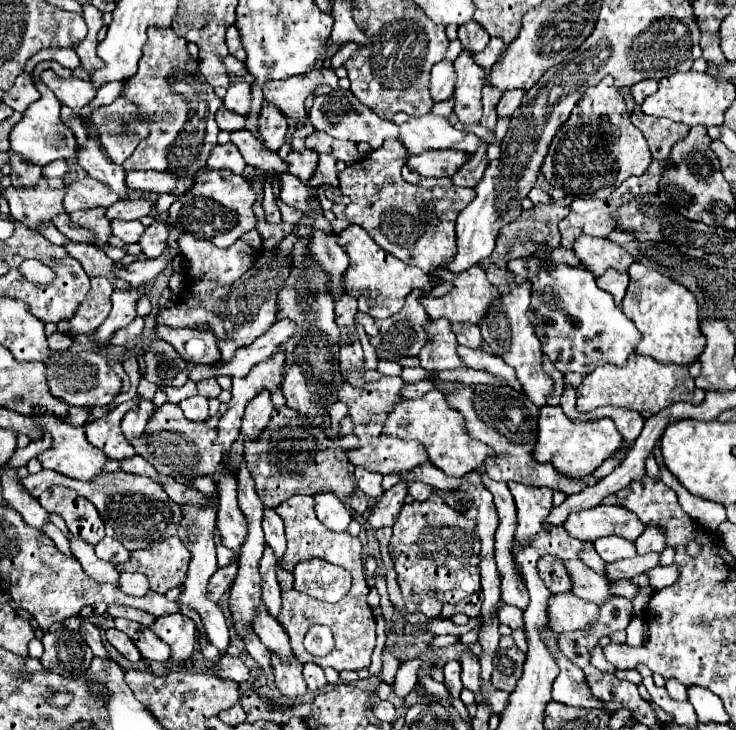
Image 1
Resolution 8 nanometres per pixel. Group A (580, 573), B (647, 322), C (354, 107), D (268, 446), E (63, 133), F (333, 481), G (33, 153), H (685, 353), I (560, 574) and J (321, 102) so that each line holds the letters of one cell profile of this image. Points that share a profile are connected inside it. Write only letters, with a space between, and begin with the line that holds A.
A
B H
C J
D F
E G
I

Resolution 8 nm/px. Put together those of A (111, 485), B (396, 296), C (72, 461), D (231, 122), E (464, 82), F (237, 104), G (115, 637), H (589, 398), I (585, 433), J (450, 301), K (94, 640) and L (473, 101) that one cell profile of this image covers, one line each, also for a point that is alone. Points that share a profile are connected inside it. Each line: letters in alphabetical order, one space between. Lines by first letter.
A
B
C
D
E L
F
G
H
I
J
K

